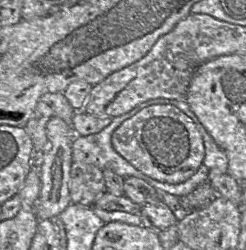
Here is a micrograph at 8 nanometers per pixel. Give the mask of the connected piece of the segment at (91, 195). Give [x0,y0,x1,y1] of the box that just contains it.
[69,162,106,207]

